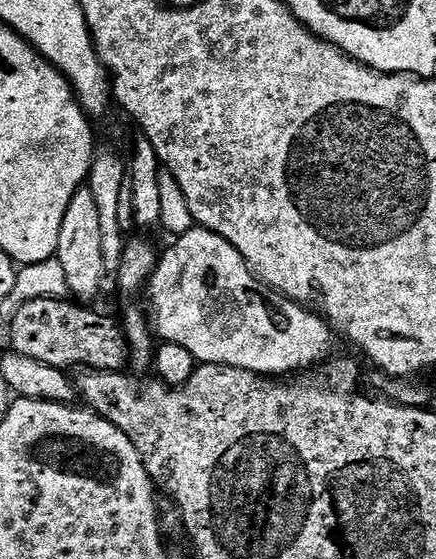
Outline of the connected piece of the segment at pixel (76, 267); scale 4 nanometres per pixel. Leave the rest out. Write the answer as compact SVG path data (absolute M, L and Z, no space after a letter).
M82 188L75 192L71 204L67 204L67 216L63 216L63 228L55 255L67 276L69 293L82 303L92 303L92 298L101 290L107 279L103 258L103 228L100 227L99 204L92 189Z

